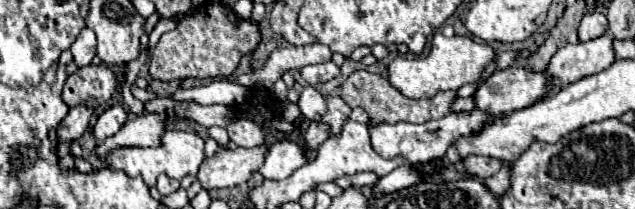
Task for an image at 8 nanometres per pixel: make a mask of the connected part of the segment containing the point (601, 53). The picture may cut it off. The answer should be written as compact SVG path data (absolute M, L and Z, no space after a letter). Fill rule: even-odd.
M608 33L586 43L560 47L546 69L550 73L550 87L558 89L564 83L574 83L586 75L600 73L614 61L612 37Z

